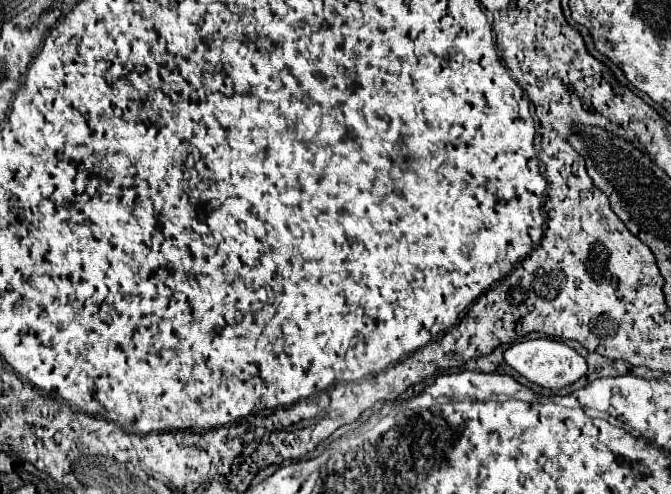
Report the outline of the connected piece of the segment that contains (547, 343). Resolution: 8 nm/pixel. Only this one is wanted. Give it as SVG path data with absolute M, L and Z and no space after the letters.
M532 339L514 343L504 351L504 361L516 369L522 377L526 377L532 383L538 383L548 389L560 389L566 385L572 385L586 373L586 361L582 355L578 355L574 349L570 349L566 343L554 341L554 339Z

